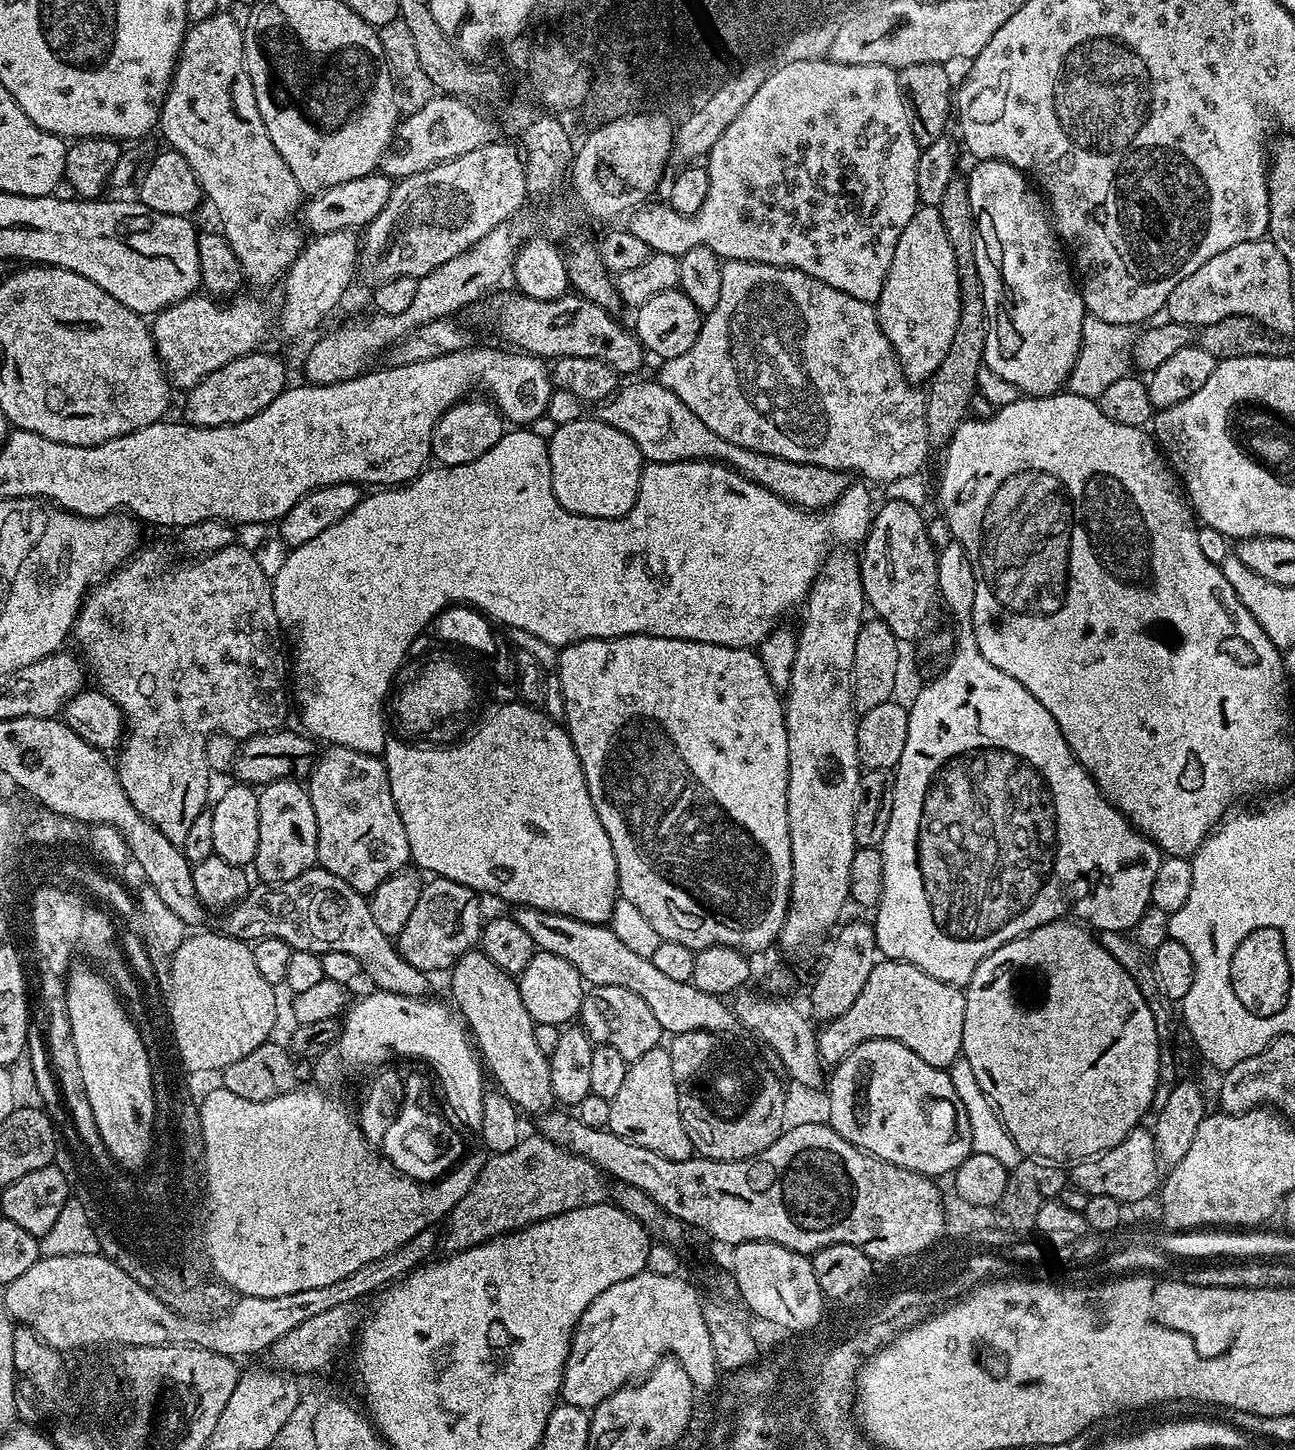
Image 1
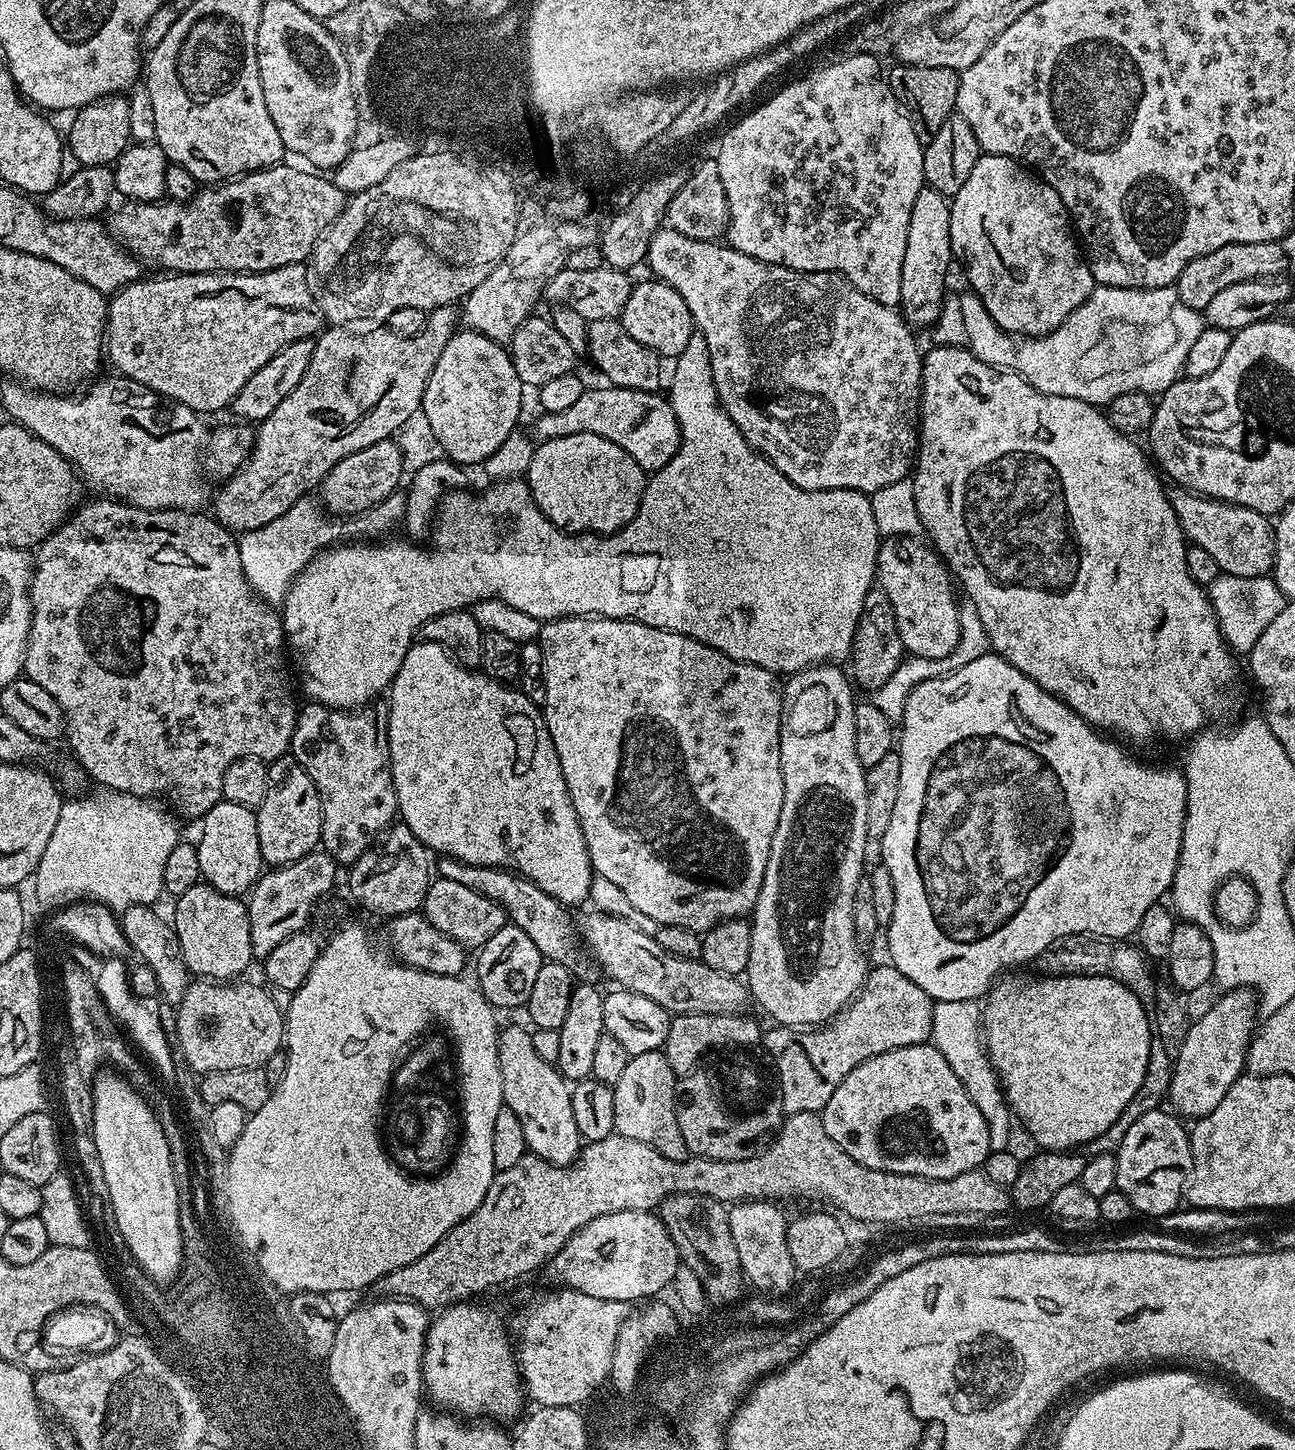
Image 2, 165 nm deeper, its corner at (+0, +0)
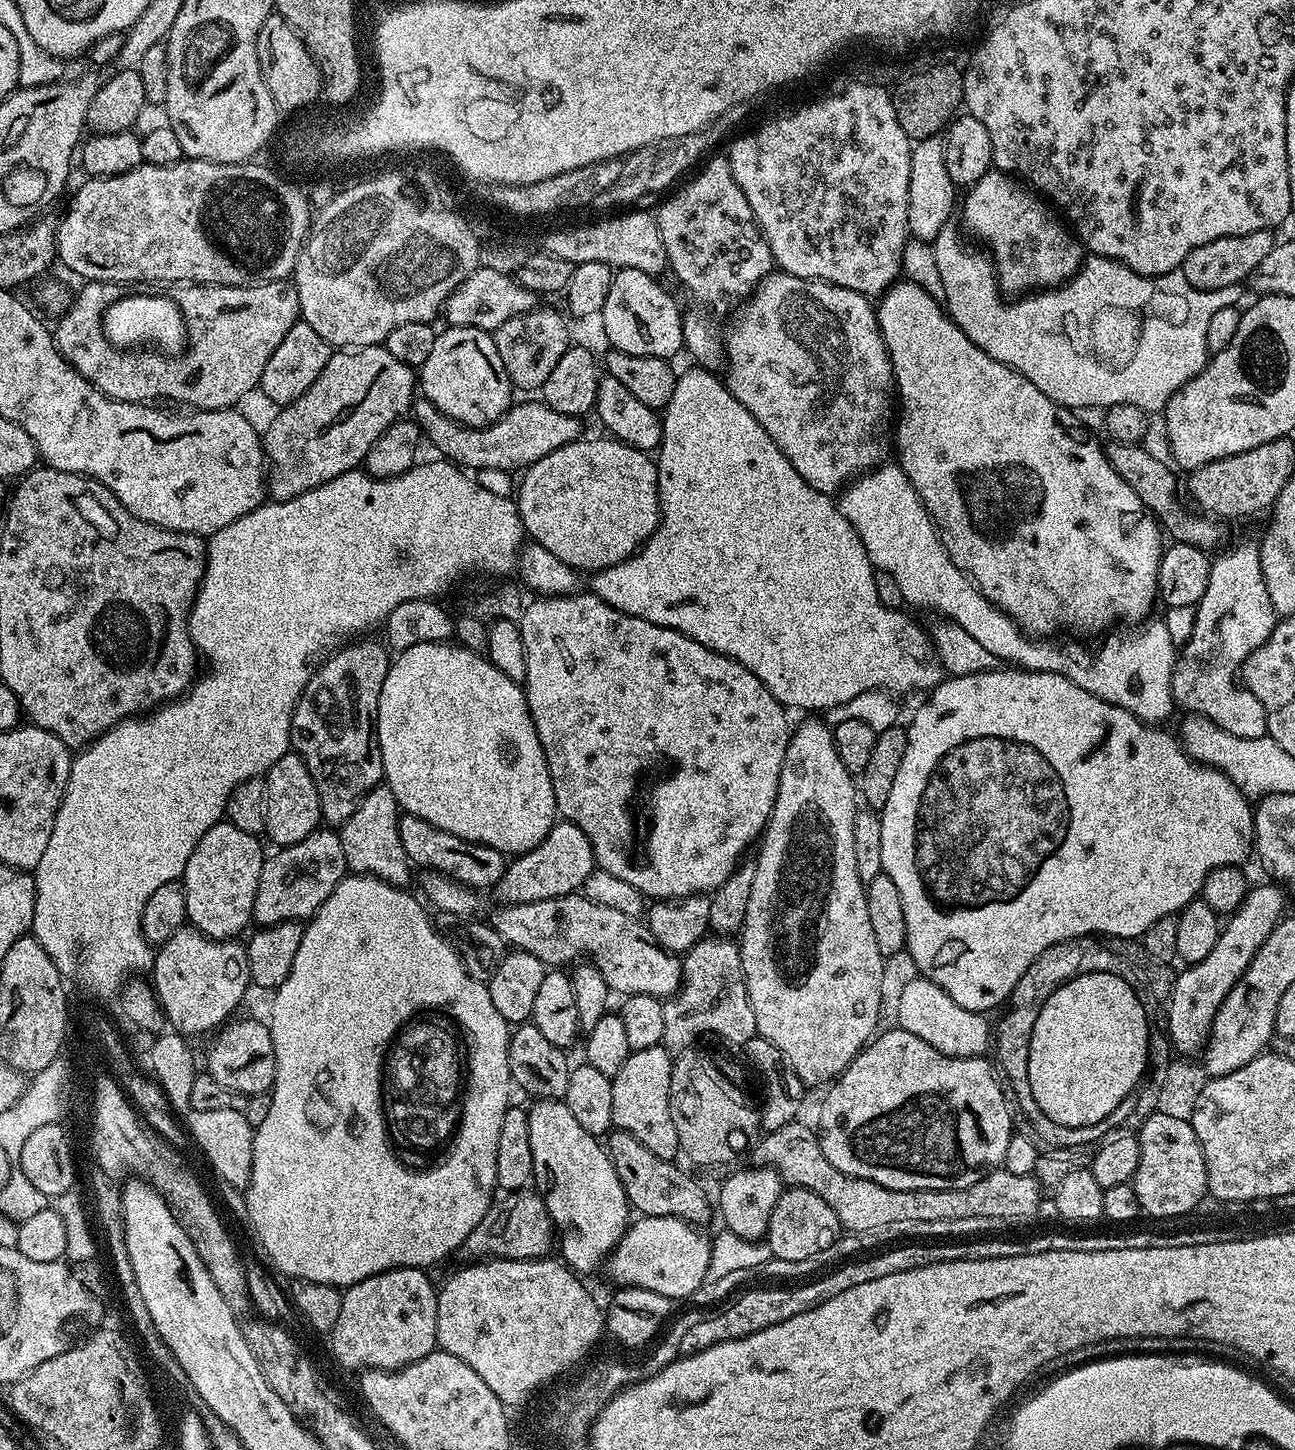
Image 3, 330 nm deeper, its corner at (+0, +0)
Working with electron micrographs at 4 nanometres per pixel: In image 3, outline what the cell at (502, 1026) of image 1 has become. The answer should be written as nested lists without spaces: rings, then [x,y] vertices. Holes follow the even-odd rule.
[[[536,1100],[533,1105],[527,1109],[530,1154],[534,1154],[532,1179],[558,1233],[559,1259],[577,1274],[592,1272],[607,1261],[630,1227],[628,1195],[607,1147],[582,1130],[564,1103]]]

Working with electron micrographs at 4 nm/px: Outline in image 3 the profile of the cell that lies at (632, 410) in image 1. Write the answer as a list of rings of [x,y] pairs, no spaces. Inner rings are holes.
[[[423,398],[413,399],[410,416],[420,428],[423,439],[429,440],[443,459],[465,470],[485,468],[488,472],[512,472],[515,468],[523,470],[530,467],[534,462],[546,458],[546,454],[582,436],[581,417],[558,414],[558,410],[550,410],[548,404],[536,400],[528,400],[525,404],[513,403],[507,412],[484,428],[459,424],[454,418],[442,414],[434,402]]]

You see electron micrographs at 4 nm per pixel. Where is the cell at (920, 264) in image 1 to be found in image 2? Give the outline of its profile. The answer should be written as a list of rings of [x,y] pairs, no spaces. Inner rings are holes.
[[[926,186],[918,194],[918,198],[914,198],[914,210],[910,210],[906,258],[902,258],[902,298],[898,308],[909,325],[917,329],[927,329],[935,324],[944,305],[944,279],[948,276],[948,267],[954,264],[950,242],[951,209],[949,197]]]

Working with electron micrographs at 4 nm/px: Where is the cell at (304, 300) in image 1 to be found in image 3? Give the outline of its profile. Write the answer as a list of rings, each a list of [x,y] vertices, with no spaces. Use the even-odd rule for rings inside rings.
[[[291,279],[243,286],[189,283],[187,286],[177,287],[180,289],[174,293],[175,302],[184,315],[187,345],[186,350],[173,358],[171,355],[157,354],[152,350],[125,350],[113,345],[104,336],[103,318],[107,308],[121,298],[121,285],[89,280],[83,287],[67,309],[72,315],[72,356],[68,363],[79,370],[98,391],[113,396],[116,400],[128,400],[131,404],[156,402],[159,396],[165,396],[168,400],[185,400],[188,403],[185,405],[196,410],[233,407],[242,394],[259,385],[262,370],[266,370],[270,354],[278,350],[288,331],[301,319],[298,290]]]

